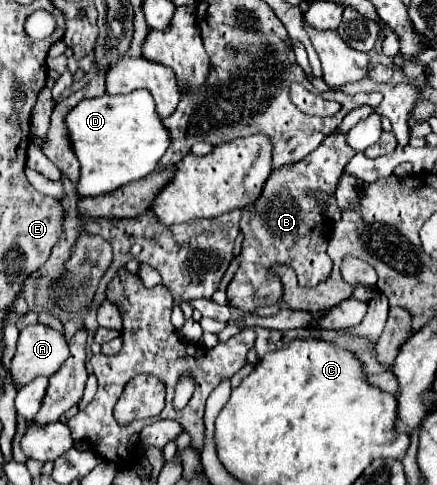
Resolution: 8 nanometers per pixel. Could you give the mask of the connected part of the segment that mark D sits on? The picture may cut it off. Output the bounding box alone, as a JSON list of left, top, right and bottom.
[65,90,171,196]

